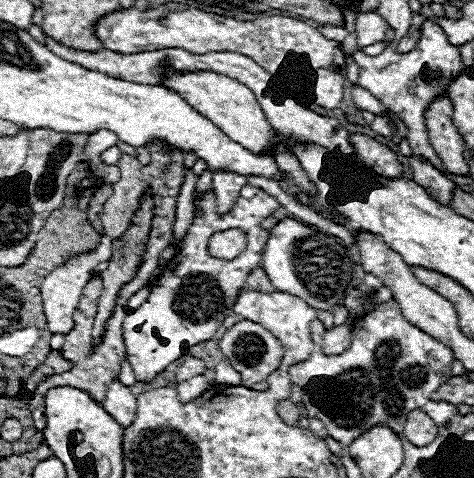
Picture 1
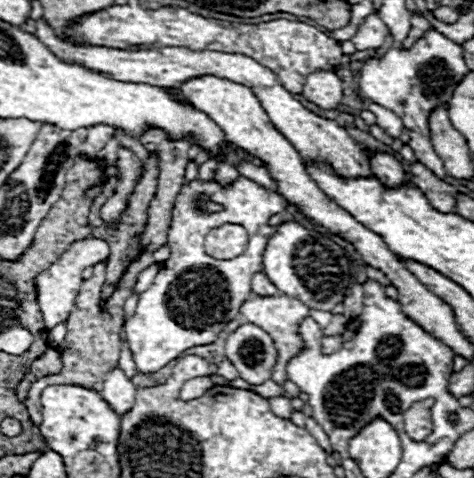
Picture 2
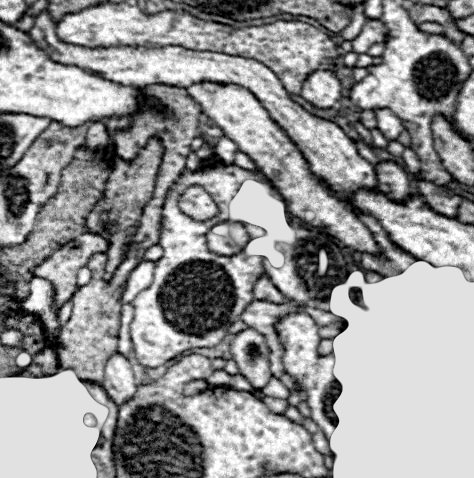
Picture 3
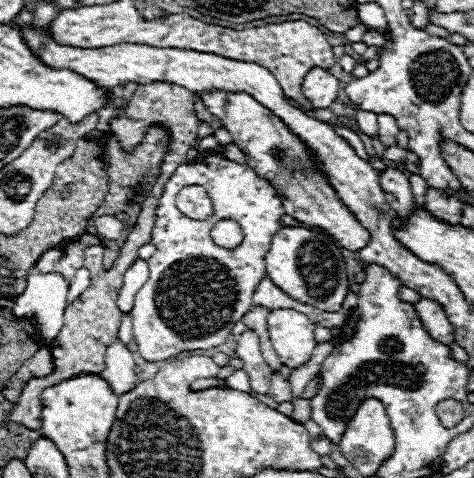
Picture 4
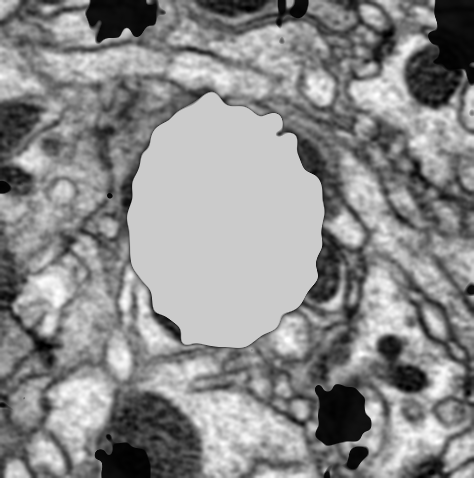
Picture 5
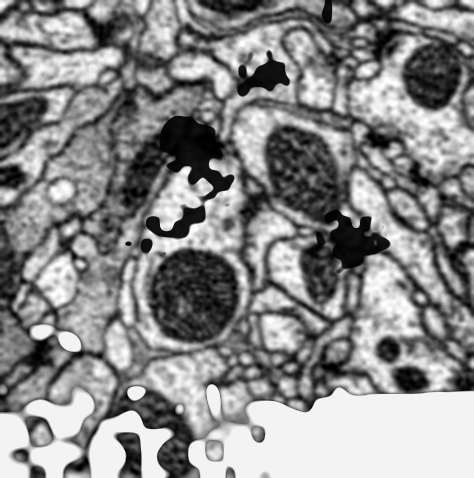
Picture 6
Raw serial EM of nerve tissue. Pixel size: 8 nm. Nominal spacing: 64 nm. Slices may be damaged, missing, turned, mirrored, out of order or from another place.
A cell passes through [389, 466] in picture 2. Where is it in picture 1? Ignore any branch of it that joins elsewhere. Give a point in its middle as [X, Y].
[380, 454]

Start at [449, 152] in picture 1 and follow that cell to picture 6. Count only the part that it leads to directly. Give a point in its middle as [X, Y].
[470, 178]

